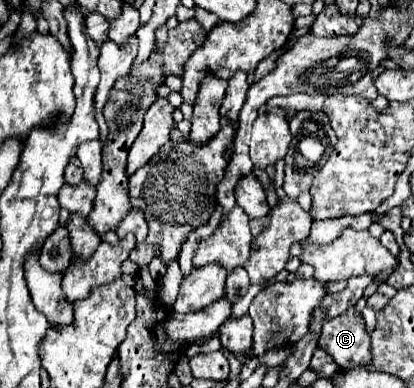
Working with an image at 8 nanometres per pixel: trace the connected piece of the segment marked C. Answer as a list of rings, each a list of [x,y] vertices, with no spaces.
[[[355,308],[323,322],[319,348],[323,348],[339,368],[371,364],[371,336]]]

